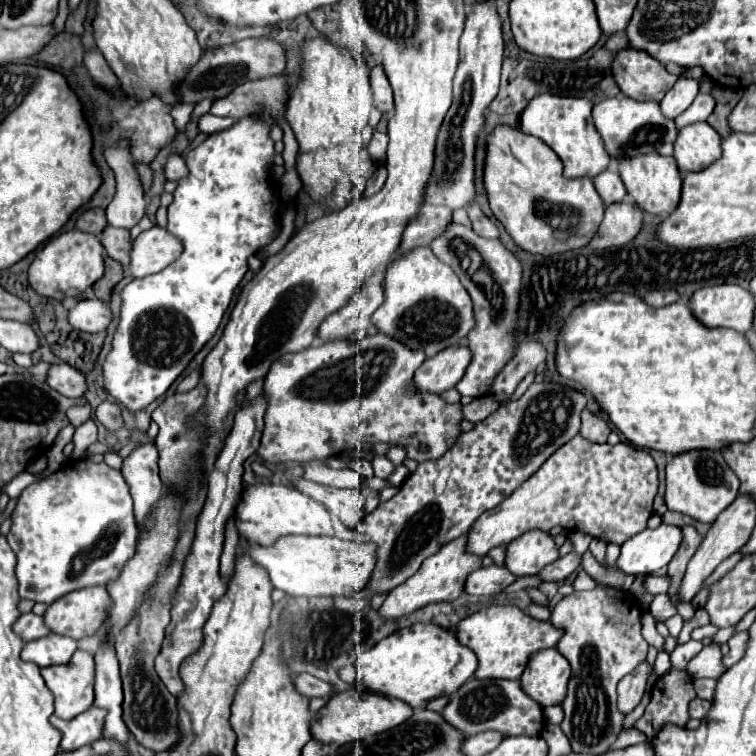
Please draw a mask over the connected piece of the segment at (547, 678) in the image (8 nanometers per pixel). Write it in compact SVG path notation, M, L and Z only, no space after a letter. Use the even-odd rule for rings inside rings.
M556 648L540 650L538 654L534 652L532 660L524 668L524 674L520 676L524 692L540 706L562 704L568 680L570 664Z

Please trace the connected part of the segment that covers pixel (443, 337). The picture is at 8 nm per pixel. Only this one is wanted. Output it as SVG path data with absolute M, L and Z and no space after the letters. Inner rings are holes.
M414 248L390 264L384 276L384 294L386 300L372 314L376 328L412 350L426 352L428 358L452 344L460 344L472 330L474 312L466 288L430 248Z

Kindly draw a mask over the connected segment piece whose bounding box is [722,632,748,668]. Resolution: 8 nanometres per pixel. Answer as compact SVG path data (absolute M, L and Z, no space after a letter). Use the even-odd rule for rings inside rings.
M740 632L740 634L734 634L730 640L728 640L728 646L730 646L730 652L726 656L722 656L722 664L724 668L730 668L734 666L742 656L744 656L744 650L746 650L746 642L748 642L748 632Z

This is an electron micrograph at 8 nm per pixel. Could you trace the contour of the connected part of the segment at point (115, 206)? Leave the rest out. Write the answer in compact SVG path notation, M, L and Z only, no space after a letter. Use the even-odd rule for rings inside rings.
M120 140L120 144L112 144L112 148L106 148L104 156L116 174L116 194L106 208L108 224L114 228L132 230L142 220L146 210L142 184L136 172L136 160L132 160L124 140Z

